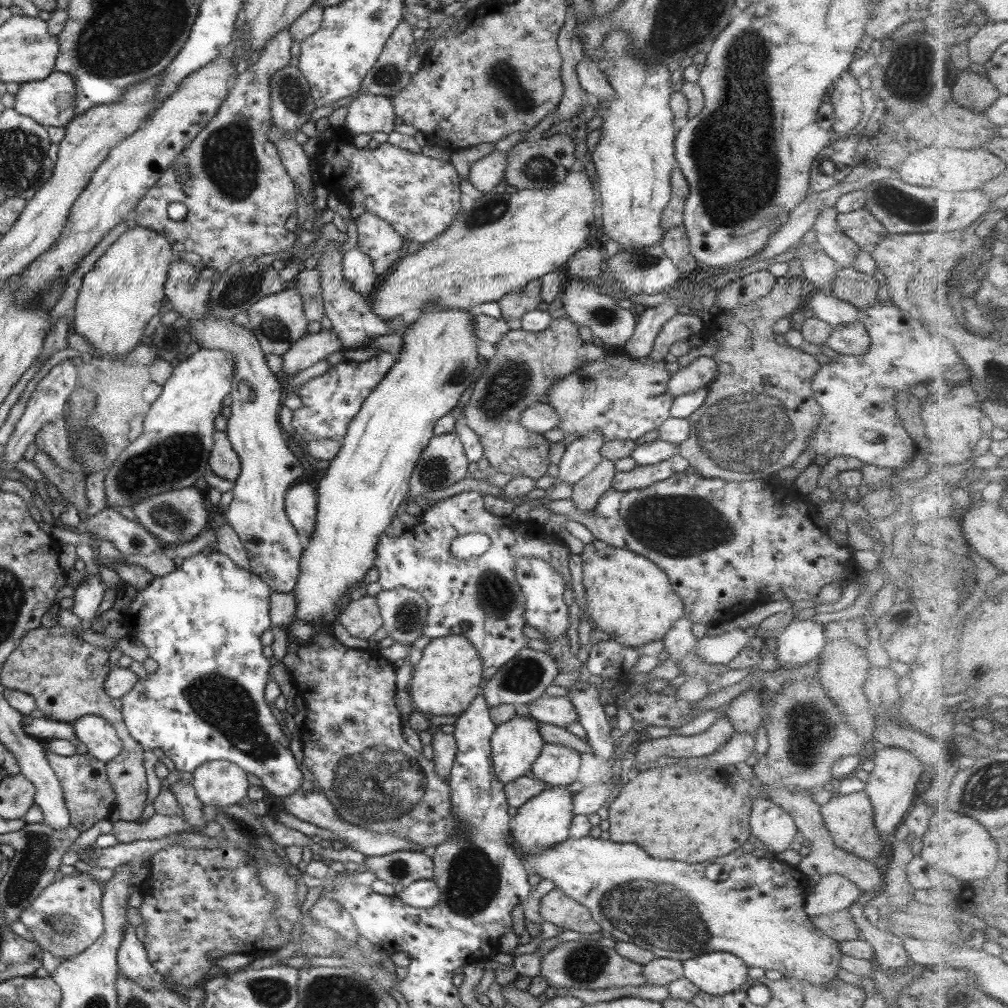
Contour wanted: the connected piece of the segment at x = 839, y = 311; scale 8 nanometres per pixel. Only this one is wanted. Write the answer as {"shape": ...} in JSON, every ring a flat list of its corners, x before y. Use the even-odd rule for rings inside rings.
{"shape":[[816,291,812,294,809,308,810,315,827,322,833,329,859,320,859,310,853,304,838,299,832,294]]}

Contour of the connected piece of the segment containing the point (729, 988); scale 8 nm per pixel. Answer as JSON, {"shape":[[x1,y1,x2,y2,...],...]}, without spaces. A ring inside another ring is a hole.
{"shape":[[711,952,681,961,684,977,702,993,714,996,732,992,748,980,749,967,729,952]]}

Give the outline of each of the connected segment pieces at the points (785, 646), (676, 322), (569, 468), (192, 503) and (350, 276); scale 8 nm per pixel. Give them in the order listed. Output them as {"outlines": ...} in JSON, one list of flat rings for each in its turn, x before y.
{"outlines":[[[812,618,792,621,778,636,777,662,792,669,816,660,828,643,823,626]],[[676,313,662,326,649,357,664,363,672,344,687,340,691,335,700,334,704,327,702,319,696,314]],[[591,430,586,436,578,438,570,445,565,446,564,455,559,463,558,477,555,478,556,482,548,489,551,489,558,482,566,482,573,485,584,478,584,476,592,473,592,470,603,461,602,455,600,455,600,448,602,444,606,442,605,438,599,433,598,430]],[[193,486,171,490,140,499,133,506,133,512,137,521,147,528,148,532,162,540,164,546,182,545,184,542,193,541,207,528,209,512,204,505,203,495,203,490]],[[357,247,343,255,342,275,354,292,362,295,368,303,371,291,377,286,377,277,370,257,365,256]]]}

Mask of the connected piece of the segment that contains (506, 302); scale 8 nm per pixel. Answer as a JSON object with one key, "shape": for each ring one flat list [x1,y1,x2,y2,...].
{"shape":[[541,280,530,281,519,291,505,294,497,300,501,312,500,318,520,319,526,312,538,308,541,301]]}

